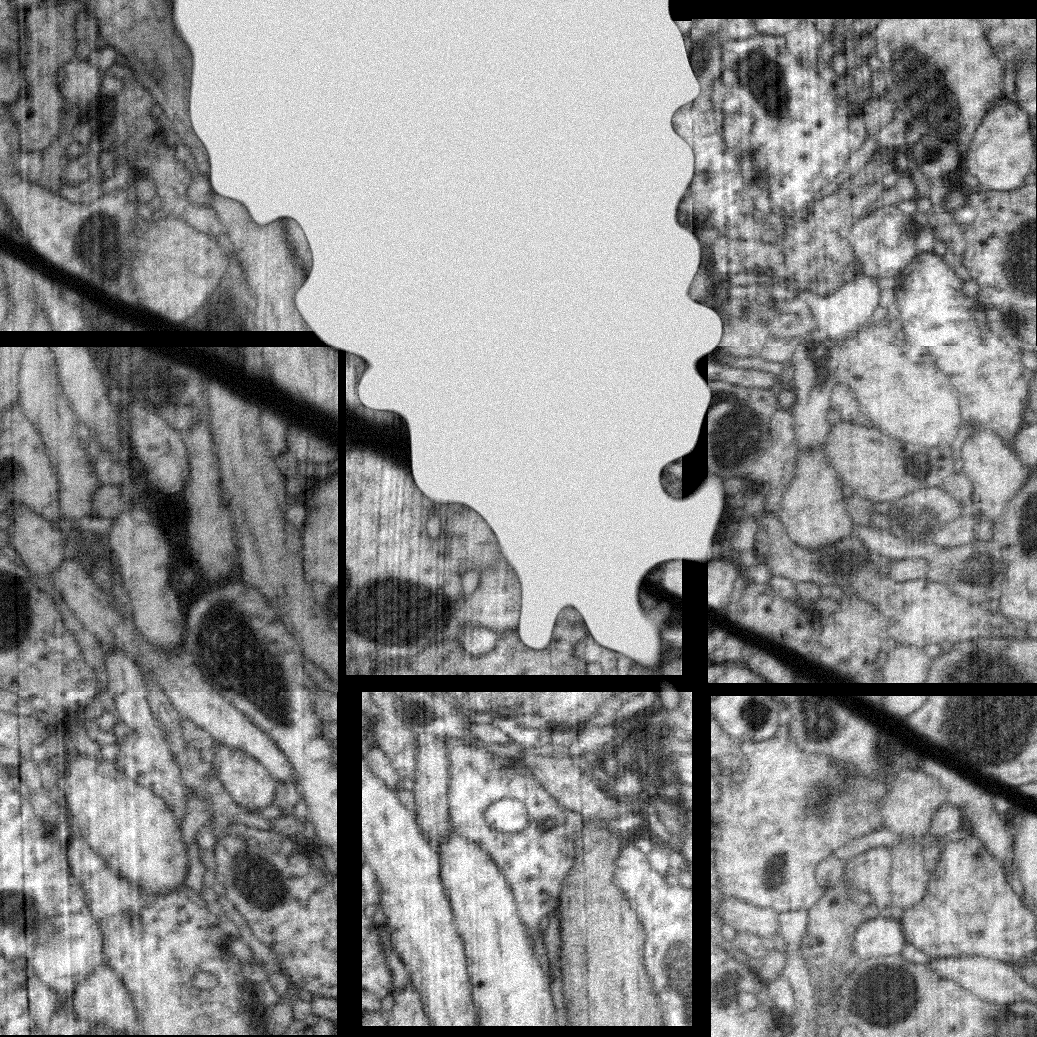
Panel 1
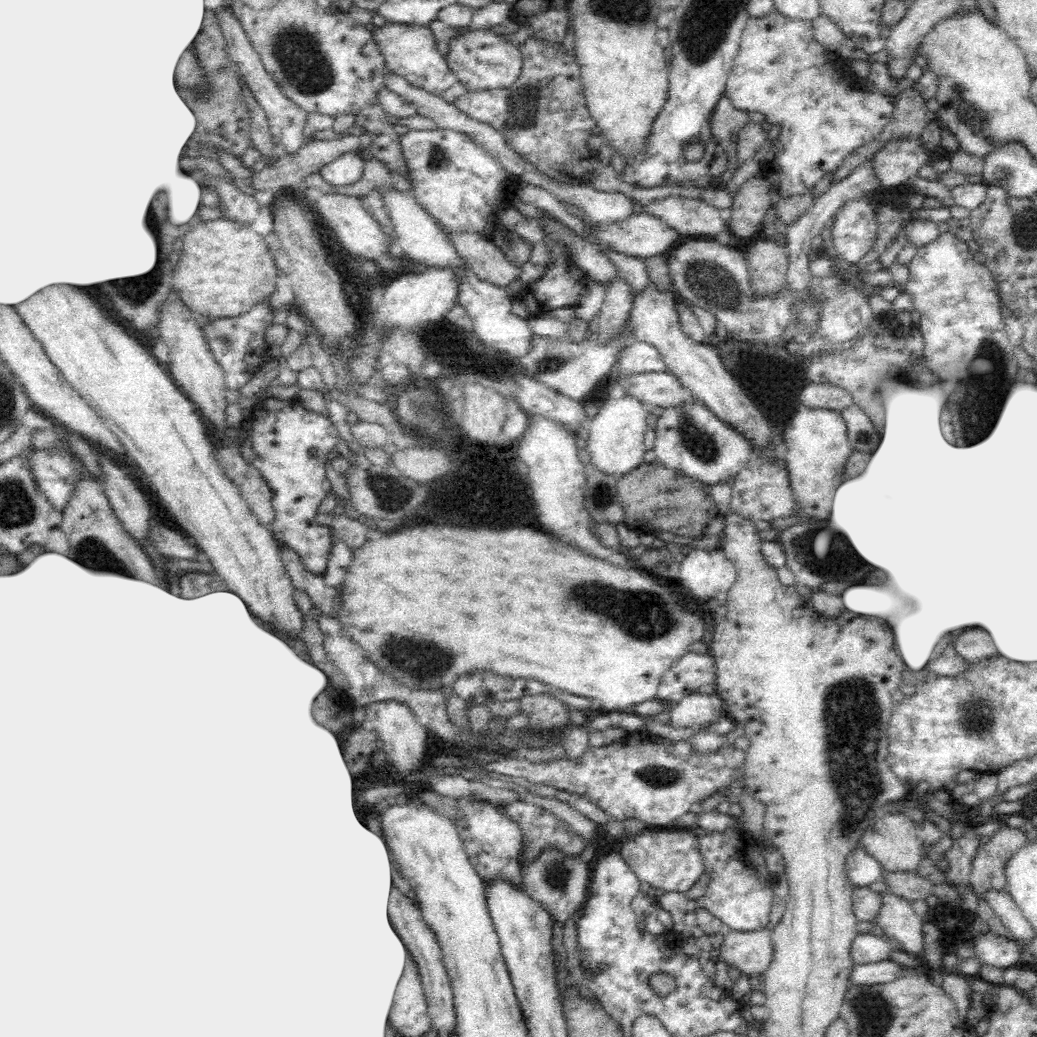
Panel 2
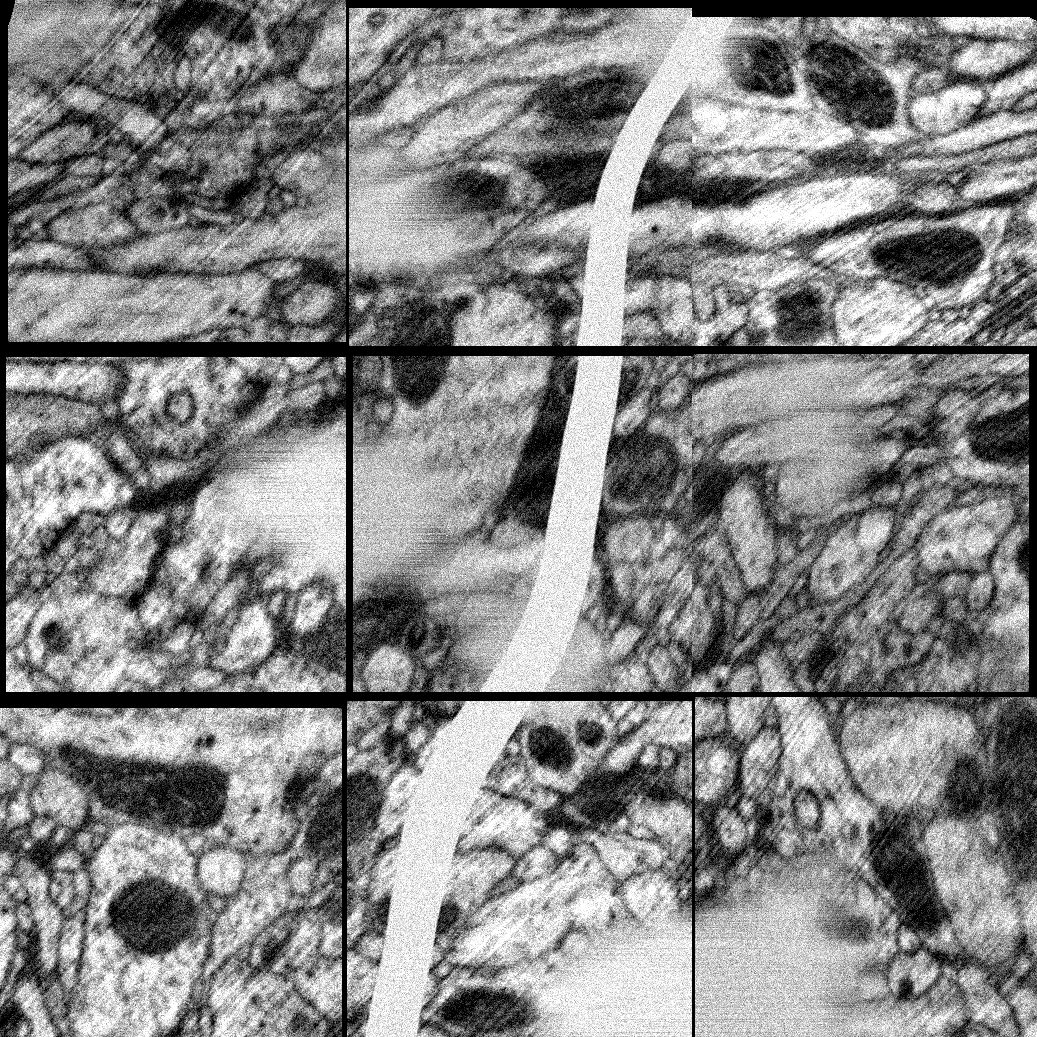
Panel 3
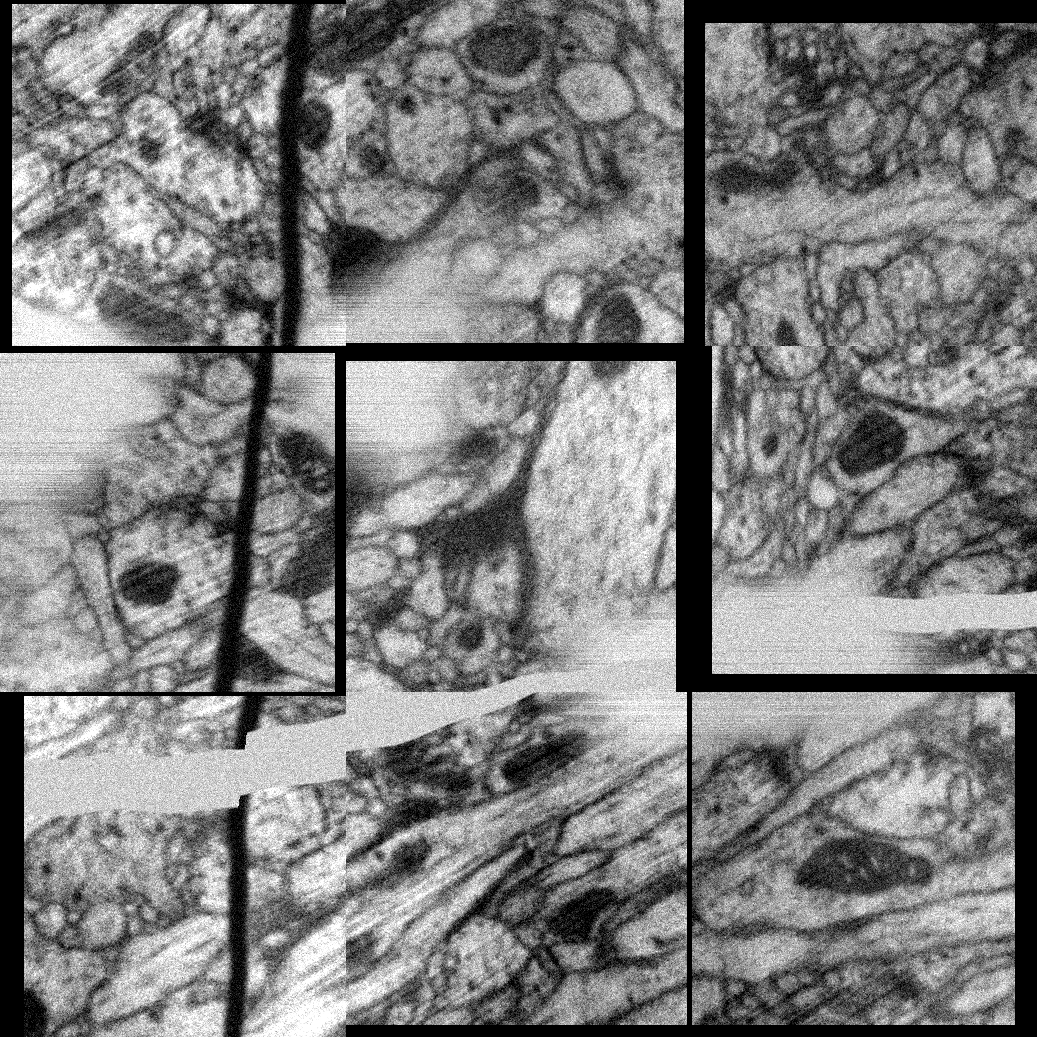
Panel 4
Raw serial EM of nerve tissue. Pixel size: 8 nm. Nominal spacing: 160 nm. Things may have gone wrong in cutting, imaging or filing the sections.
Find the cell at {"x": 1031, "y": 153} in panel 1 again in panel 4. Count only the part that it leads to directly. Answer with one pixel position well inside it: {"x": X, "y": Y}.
{"x": 187, "y": 26}

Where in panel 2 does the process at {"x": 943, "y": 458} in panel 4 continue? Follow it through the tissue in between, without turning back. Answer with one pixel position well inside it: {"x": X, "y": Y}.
{"x": 525, "y": 929}

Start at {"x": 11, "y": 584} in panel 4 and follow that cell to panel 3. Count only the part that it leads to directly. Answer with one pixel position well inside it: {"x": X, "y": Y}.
{"x": 916, "y": 615}

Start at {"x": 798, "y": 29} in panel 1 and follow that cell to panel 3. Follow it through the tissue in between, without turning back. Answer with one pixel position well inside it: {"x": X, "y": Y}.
{"x": 873, "y": 984}

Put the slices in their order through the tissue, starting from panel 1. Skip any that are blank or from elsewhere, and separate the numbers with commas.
1, 3, 2, 4

